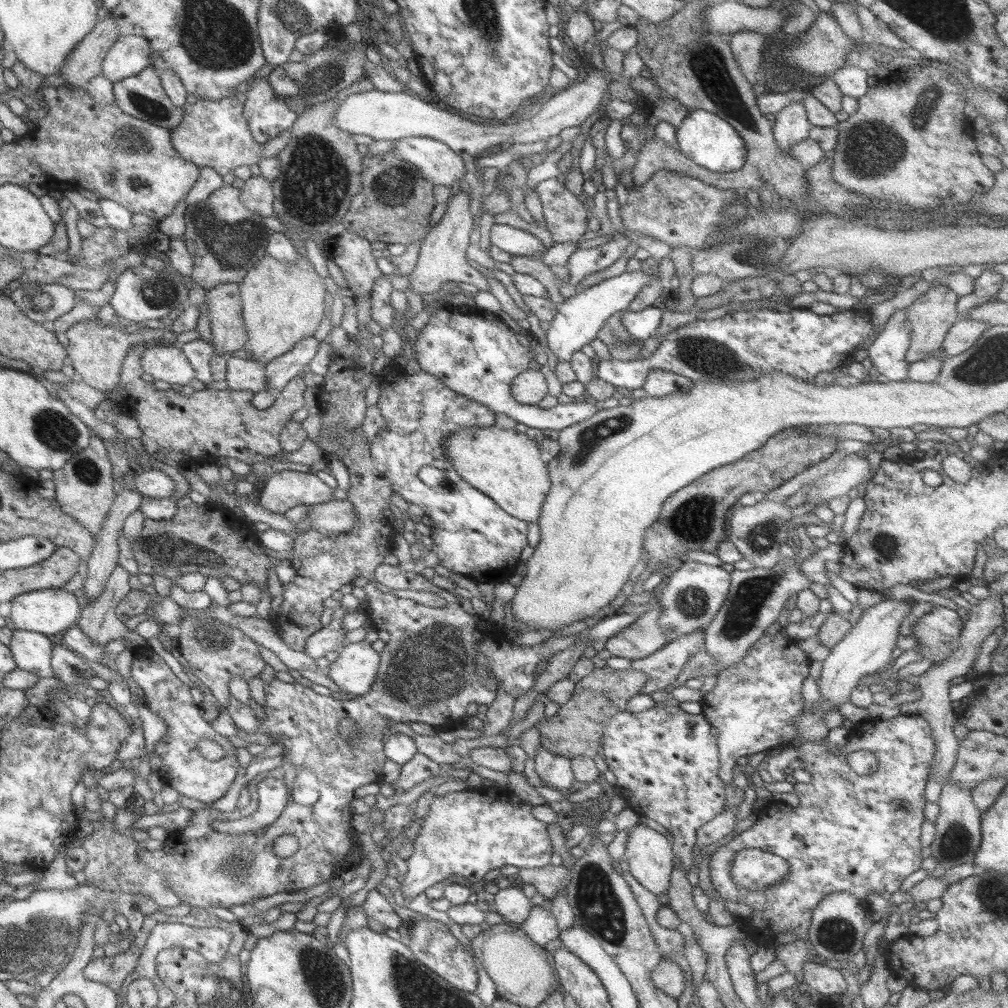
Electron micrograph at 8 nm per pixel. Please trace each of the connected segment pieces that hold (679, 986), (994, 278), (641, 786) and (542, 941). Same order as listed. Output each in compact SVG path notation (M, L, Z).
M671 959L662 960L651 970L654 988L678 1000L686 986L686 977L680 966Z
M991 269L979 271L978 275L975 276L974 290L958 299L958 314L966 314L973 308L978 308L982 303L994 300L1003 282L1003 278Z
M656 705L644 712L617 713L612 716L602 735L601 756L616 776L618 795L648 823L673 834L672 852L685 872L692 868L697 830L725 810L726 806L726 786L718 776L720 763L717 737L710 730L711 724L702 713L692 715L676 706Z
M533 905L528 918L519 927L541 947L558 938L560 933L551 908L543 905Z

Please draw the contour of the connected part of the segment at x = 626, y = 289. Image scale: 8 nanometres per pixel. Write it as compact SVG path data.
M634 271L620 274L612 278L604 279L590 288L578 290L574 296L567 298L558 306L557 315L551 320L546 332L546 344L550 352L560 360L569 363L572 355L581 350L591 340L596 338L600 327L611 314L626 310L634 297L642 290L642 287L650 284L653 276L650 273Z

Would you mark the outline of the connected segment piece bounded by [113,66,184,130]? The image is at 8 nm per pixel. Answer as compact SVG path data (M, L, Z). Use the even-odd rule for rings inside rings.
M148 66L138 72L136 76L128 76L124 80L116 81L113 84L114 103L124 114L128 114L132 118L146 120L158 127L172 130L182 123L184 107L176 108L164 94L159 73L154 67Z

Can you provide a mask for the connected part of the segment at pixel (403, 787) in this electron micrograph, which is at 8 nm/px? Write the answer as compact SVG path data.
M416 753L406 764L402 765L402 771L400 777L396 782L392 782L391 785L396 793L401 793L412 789L416 784L428 780L437 774L442 772L440 764L430 759L422 753Z

